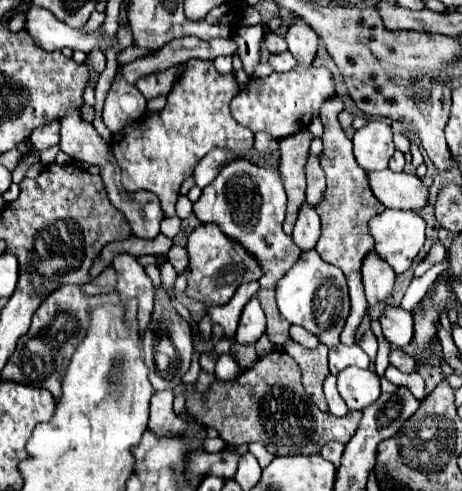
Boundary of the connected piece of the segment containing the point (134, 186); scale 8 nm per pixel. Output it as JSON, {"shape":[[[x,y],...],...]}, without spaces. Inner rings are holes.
{"shape":[[[189,60],[185,64],[185,72],[179,76],[179,80],[173,84],[173,90],[167,96],[167,104],[159,112],[149,112],[143,118],[135,120],[133,124],[125,126],[121,132],[117,132],[111,140],[113,156],[123,172],[123,188],[127,192],[137,190],[149,190],[159,196],[161,208],[165,216],[175,216],[175,202],[179,196],[179,188],[187,176],[193,174],[197,162],[211,152],[213,148],[231,148],[233,152],[245,152],[249,146],[253,146],[253,132],[249,128],[241,126],[233,120],[229,112],[229,102],[233,96],[239,94],[239,84],[233,74],[219,74],[209,60]]]}

